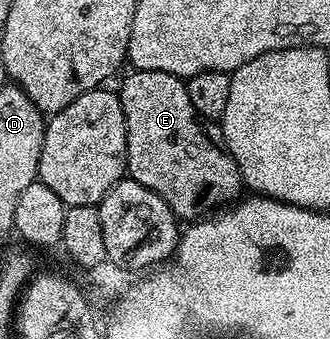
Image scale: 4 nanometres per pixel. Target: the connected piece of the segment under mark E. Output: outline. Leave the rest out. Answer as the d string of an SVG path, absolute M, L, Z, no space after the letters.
M136 69L128 74L123 86L118 86L117 89L127 132L126 176L141 183L141 187L149 187L149 191L161 195L161 199L169 203L176 218L187 223L232 204L244 192L243 176L239 174L239 168L230 151L217 140L216 130L214 133L211 130L214 128L204 121L193 107L186 80L169 75L165 71Z

